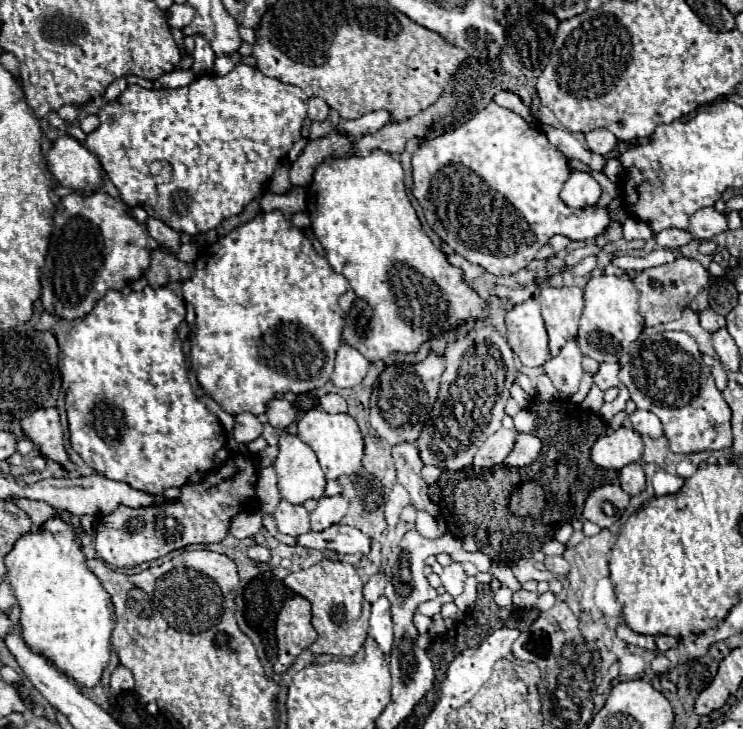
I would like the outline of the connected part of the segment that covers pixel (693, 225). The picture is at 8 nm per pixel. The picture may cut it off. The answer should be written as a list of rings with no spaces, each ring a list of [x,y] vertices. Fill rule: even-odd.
[[[701,208],[689,220],[689,232],[695,240],[707,240],[727,230],[727,218],[715,208]]]

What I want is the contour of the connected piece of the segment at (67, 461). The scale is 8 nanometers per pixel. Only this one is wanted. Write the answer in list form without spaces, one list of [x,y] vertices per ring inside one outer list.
[[[41,408],[21,420],[21,430],[35,444],[35,448],[47,460],[57,462],[65,472],[71,472],[75,464],[63,446],[63,428],[59,422],[57,408]]]

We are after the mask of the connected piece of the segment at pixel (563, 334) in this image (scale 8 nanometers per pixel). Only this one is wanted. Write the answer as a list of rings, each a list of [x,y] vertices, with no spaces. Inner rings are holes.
[[[577,286],[543,288],[537,300],[549,332],[551,356],[557,356],[567,340],[577,338],[577,326],[583,312],[583,290]]]

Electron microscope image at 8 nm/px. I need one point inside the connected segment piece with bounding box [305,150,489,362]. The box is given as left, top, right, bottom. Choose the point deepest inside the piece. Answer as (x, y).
(402, 292)

